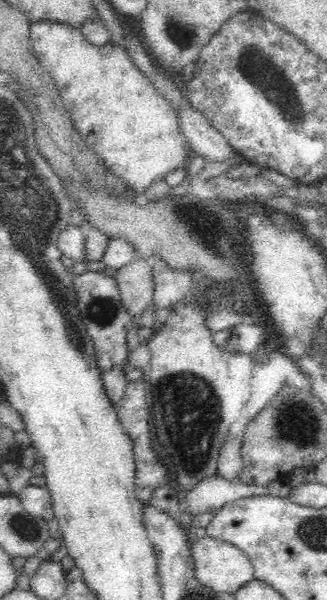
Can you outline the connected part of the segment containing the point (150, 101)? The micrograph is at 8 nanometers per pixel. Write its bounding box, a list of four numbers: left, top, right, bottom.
[30,20,190,200]

